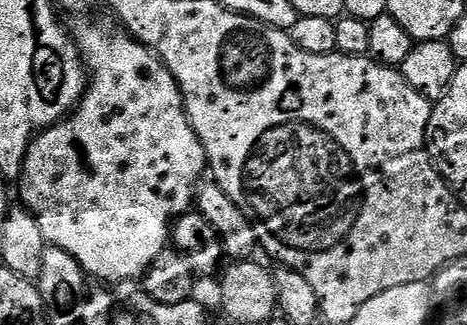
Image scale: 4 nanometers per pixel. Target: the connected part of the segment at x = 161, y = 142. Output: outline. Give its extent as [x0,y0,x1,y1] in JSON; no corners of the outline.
[18,22,206,285]

